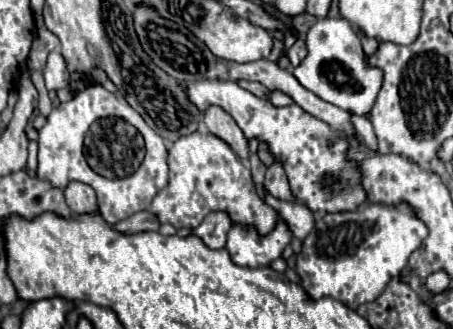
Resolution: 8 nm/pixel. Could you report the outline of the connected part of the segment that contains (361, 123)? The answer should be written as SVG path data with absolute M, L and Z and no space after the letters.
M350 113L350 123L354 125L354 129L358 131L358 135L364 139L364 143L370 147L370 149L376 149L376 135L374 135L374 129L372 129L372 123L366 119L366 117L360 117L360 115L352 115Z

